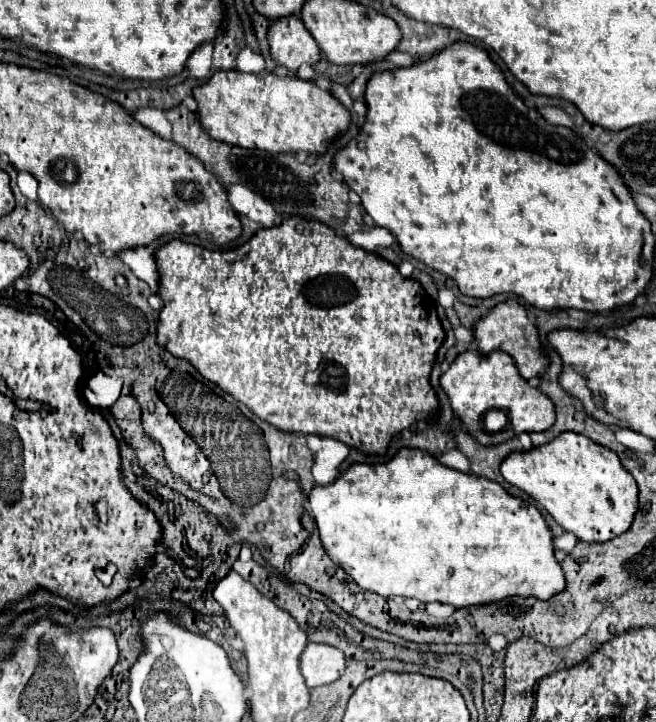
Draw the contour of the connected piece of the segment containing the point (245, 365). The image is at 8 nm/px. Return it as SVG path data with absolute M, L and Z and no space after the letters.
M294 215L282 219L280 225L258 229L250 237L250 241L246 241L236 251L210 251L174 239L158 247L154 251L154 259L160 273L158 297L164 301L164 307L158 313L156 343L170 351L174 357L186 359L204 379L216 383L222 391L230 393L236 401L244 403L252 413L256 413L262 421L274 425L276 429L288 433L312 433L320 437L332 437L362 453L382 455L392 435L400 433L402 429L410 427L420 419L428 419L438 409L436 393L430 387L430 369L436 351L444 341L444 331L436 317L434 303L430 305L430 297L418 281L402 277L390 261L382 259L376 253L354 247L346 237L336 235L336 231L332 231L328 225Z

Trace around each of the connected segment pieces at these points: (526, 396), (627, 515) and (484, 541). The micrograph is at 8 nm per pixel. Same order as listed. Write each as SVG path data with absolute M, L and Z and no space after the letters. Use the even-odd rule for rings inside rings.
M464 351L464 353L460 353L454 359L454 363L448 367L448 371L440 377L440 385L450 399L454 415L466 427L468 435L474 437L480 445L504 443L520 433L546 431L548 427L552 427L552 423L556 419L554 403L544 393L540 393L536 387L528 385L528 381L520 377L512 357L502 351L492 351L492 353ZM490 409L500 409L508 415L506 429L502 429L498 433L484 431L484 415Z
M564 431L550 443L532 447L530 451L514 451L500 465L500 473L510 485L522 489L532 499L536 499L562 529L574 533L580 541L588 543L602 543L628 531L638 507L638 485L634 477L622 467L618 455L614 451L608 451L608 447L602 447L592 439L572 431Z
M400 449L390 461L380 463L380 465L354 463L346 471L342 471L334 483L314 485L310 495L308 495L308 503L310 503L310 513L314 517L314 523L316 523L316 529L320 533L320 541L324 545L326 555L338 567L342 567L362 589L378 593L382 597L400 595L400 597L414 597L422 603L438 601L438 603L448 603L454 607L468 607L468 605L500 601L500 599L510 597L510 595L522 595L522 597L532 595L538 599L550 599L552 595L556 595L556 591L564 589L564 573L562 573L558 561L554 559L552 533L550 533L544 517L540 515L540 511L534 505L530 505L518 497L508 495L498 483L494 483L490 479L450 469L450 467L438 463L434 455L428 455L420 449Z

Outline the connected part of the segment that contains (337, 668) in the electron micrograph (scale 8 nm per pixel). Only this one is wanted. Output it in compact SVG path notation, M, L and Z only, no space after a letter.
M308 643L300 655L300 671L310 689L334 683L344 673L344 667L344 655L336 647L324 643Z

